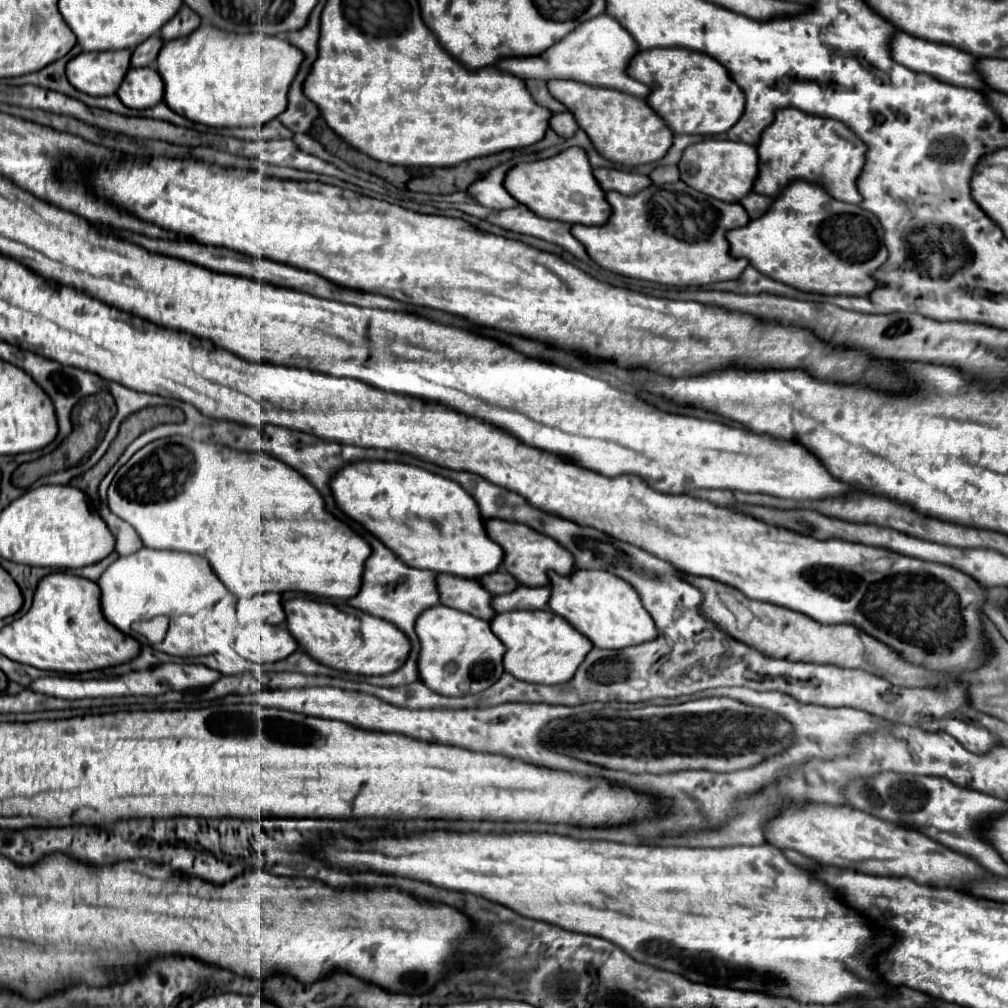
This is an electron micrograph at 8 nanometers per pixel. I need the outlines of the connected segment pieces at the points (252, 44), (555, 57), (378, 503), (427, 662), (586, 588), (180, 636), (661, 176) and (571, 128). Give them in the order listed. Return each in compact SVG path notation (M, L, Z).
M202 24L190 36L164 44L158 72L164 78L164 102L180 116L212 128L264 126L288 106L288 90L304 52L278 36L232 34Z
M600 14L600 18L592 18L590 22L580 24L568 38L556 42L556 46L550 46L544 54L536 58L506 58L496 64L498 70L506 70L510 74L516 74L518 78L536 78L536 80L576 80L590 86L608 86L614 90L624 90L626 94L636 94L640 98L646 98L650 94L650 88L642 82L628 76L628 64L638 52L636 40L628 34L626 28L620 26L616 18L610 18L608 14Z
M356 462L344 466L332 478L332 492L336 504L366 530L376 534L386 546L392 546L408 566L420 566L424 570L448 572L460 578L482 578L482 574L492 574L500 568L504 560L504 550L488 538L484 528L484 518L472 496L460 488L456 482L442 478L438 474L426 472L418 466L394 464L394 462Z
M440 604L420 614L420 622L416 622L416 634L422 644L418 658L420 680L442 696L478 694L490 688L504 674L502 656L506 648L494 636L486 620Z
M574 570L570 576L560 576L556 572L548 574L552 584L550 610L566 618L576 630L592 640L596 648L620 650L650 642L658 636L652 616L642 606L638 592L622 578L610 572L596 570Z
M142 548L130 556L120 556L100 576L98 586L102 590L102 612L118 630L130 634L132 622L150 620L158 614L170 618L170 628L160 644L152 644L156 650L172 656L204 656L204 654L230 654L234 644L236 620L236 596L218 580L204 556L172 550Z
M658 166L652 174L650 174L654 184L668 184L668 182L676 182L680 180L680 170L678 166Z
M560 112L560 114L552 116L550 128L562 138L572 138L576 134L576 130L578 130L578 122L570 112Z

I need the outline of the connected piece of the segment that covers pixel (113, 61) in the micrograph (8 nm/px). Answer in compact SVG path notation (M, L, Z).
M130 50L80 52L66 66L70 84L90 96L116 94L124 74L130 70Z

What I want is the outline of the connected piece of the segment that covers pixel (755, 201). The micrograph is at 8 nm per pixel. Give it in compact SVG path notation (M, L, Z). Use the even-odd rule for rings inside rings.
M750 192L748 196L744 196L744 198L742 198L742 202L740 202L740 204L748 210L748 216L750 216L750 218L760 218L760 214L764 214L764 212L770 208L772 198L764 196L764 194Z

